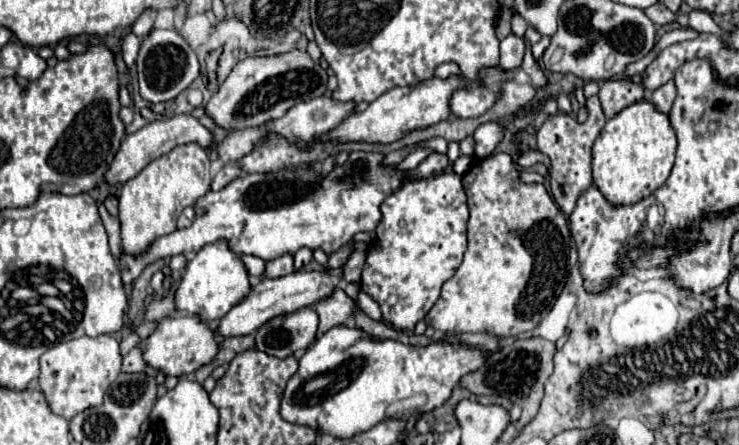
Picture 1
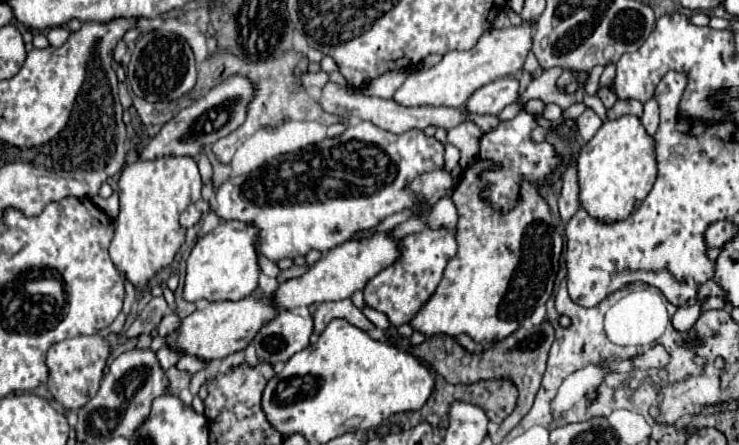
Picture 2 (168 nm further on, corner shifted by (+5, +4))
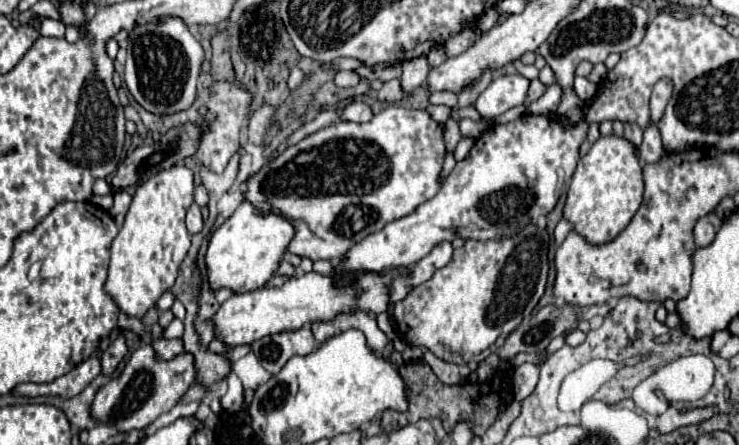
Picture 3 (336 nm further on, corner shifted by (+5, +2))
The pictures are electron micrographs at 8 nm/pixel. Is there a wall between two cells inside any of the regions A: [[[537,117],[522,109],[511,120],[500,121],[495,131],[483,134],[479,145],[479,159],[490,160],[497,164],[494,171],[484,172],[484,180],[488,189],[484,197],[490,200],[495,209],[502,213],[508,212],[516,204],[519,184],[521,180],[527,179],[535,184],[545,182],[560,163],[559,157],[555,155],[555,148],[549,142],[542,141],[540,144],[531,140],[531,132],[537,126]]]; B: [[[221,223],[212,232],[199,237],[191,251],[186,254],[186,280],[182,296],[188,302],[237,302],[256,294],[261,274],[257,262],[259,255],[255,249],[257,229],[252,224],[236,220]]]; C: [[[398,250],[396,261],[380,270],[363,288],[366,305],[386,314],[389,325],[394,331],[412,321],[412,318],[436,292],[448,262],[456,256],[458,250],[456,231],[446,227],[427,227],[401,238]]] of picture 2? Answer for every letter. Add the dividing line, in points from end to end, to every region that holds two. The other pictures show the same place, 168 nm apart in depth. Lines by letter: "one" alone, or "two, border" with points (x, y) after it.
A: one
B: one
C: one

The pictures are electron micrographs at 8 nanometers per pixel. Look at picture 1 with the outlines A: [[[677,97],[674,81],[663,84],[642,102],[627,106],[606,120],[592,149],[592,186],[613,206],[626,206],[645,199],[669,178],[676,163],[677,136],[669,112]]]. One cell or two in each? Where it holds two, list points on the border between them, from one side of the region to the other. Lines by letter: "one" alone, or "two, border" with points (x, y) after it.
A: two, border (647, 98), (659, 111), (668, 115)

